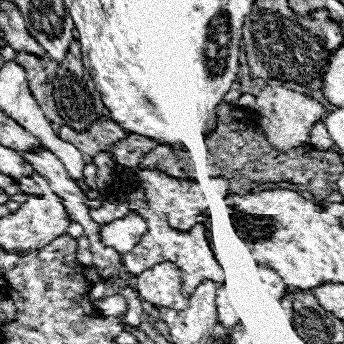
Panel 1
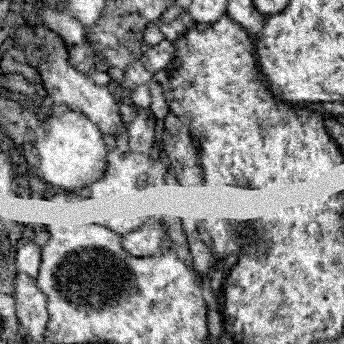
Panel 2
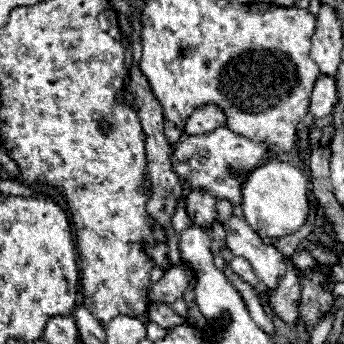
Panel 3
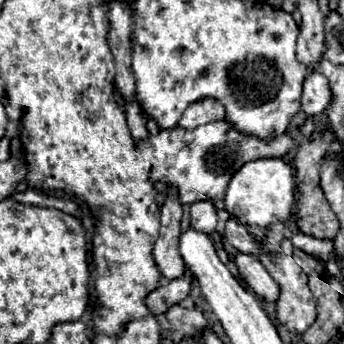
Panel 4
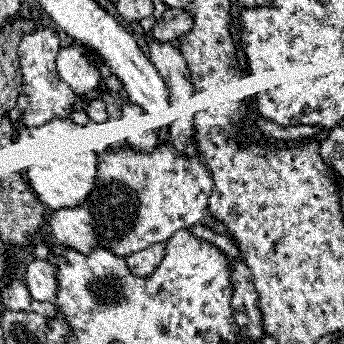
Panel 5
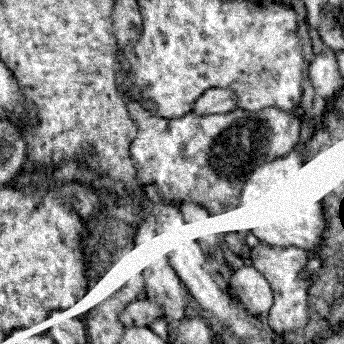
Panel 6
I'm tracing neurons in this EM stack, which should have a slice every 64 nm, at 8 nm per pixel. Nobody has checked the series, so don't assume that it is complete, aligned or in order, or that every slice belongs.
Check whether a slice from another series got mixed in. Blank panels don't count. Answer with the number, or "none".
1

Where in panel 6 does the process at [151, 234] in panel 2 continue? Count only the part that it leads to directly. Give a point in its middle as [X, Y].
[217, 101]

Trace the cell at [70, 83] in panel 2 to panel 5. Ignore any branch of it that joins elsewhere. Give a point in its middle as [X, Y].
[97, 111]

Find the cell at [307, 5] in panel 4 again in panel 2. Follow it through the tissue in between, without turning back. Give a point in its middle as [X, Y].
[30, 303]

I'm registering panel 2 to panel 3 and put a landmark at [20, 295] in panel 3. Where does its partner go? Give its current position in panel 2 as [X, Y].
[313, 25]

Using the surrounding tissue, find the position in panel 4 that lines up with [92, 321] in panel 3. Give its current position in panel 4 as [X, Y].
[98, 326]

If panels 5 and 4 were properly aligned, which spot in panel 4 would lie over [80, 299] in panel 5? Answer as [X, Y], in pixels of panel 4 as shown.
[284, 72]

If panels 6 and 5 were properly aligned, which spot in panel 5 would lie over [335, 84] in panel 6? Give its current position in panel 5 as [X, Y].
[26, 276]

